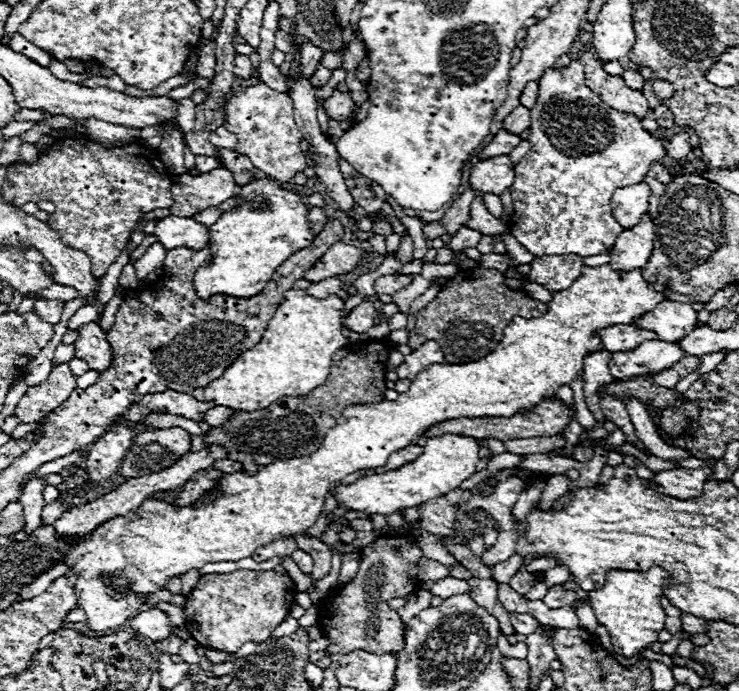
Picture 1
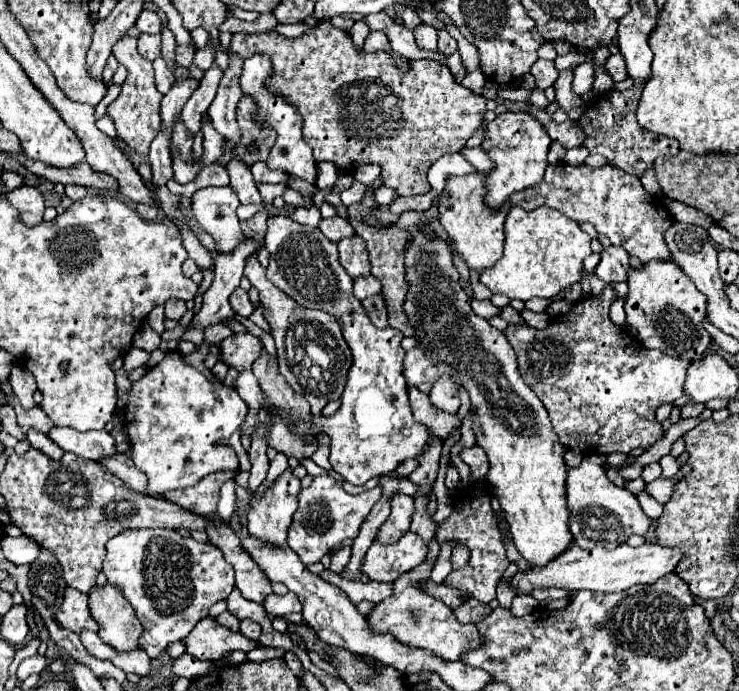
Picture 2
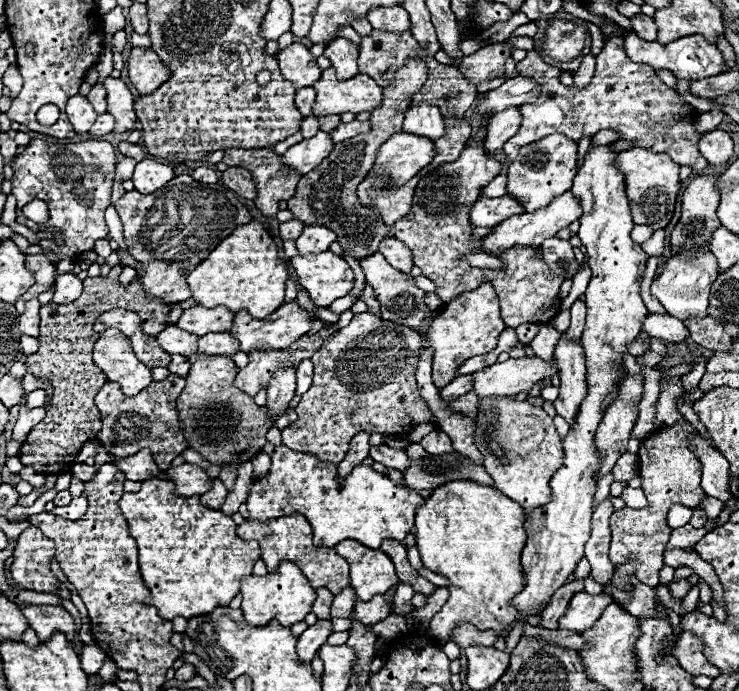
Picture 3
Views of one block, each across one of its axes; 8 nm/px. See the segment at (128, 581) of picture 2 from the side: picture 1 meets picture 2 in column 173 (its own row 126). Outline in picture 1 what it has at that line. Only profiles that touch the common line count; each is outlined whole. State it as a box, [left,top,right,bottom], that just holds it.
[510,60,664,256]

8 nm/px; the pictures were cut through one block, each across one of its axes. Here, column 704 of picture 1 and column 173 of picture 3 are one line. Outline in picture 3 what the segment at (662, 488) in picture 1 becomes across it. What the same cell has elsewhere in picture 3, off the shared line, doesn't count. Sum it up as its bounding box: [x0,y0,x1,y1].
[166,464,212,496]

